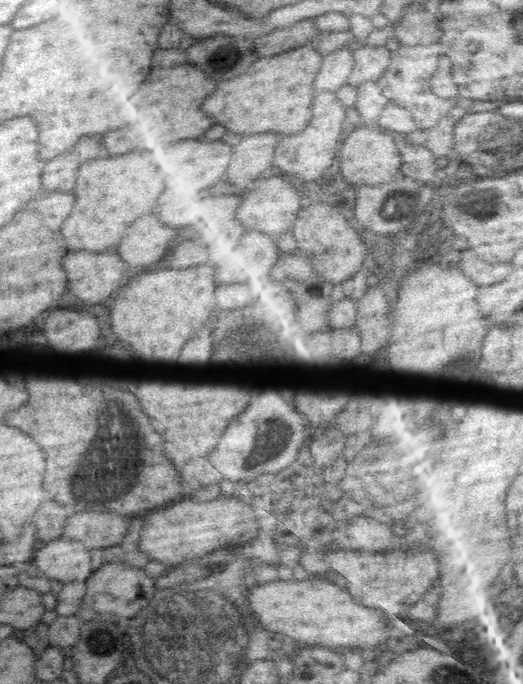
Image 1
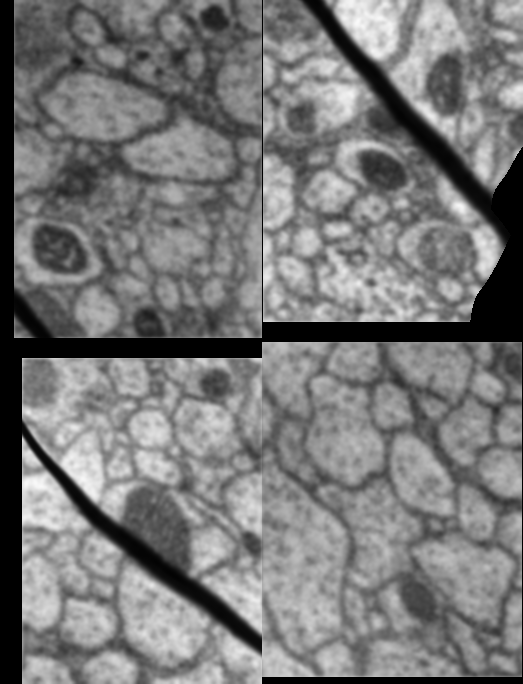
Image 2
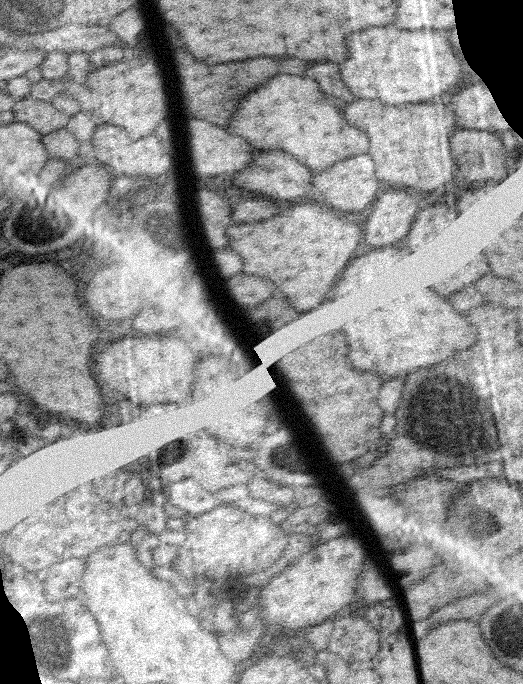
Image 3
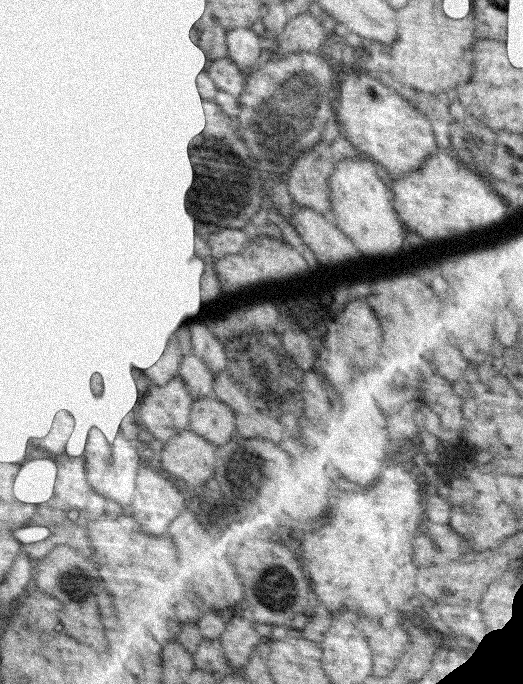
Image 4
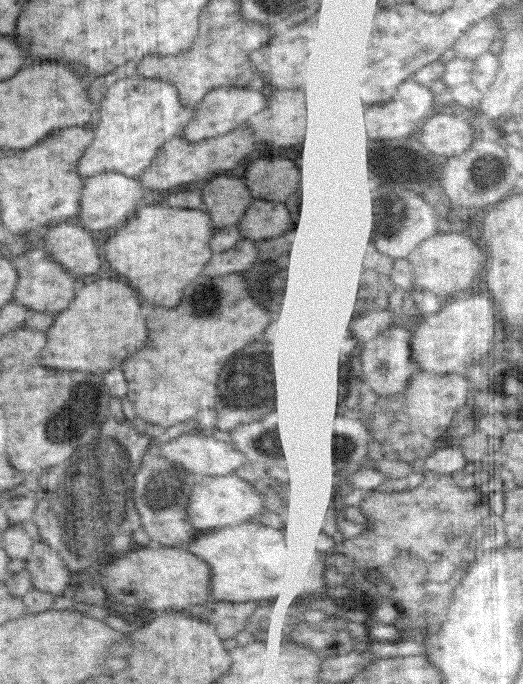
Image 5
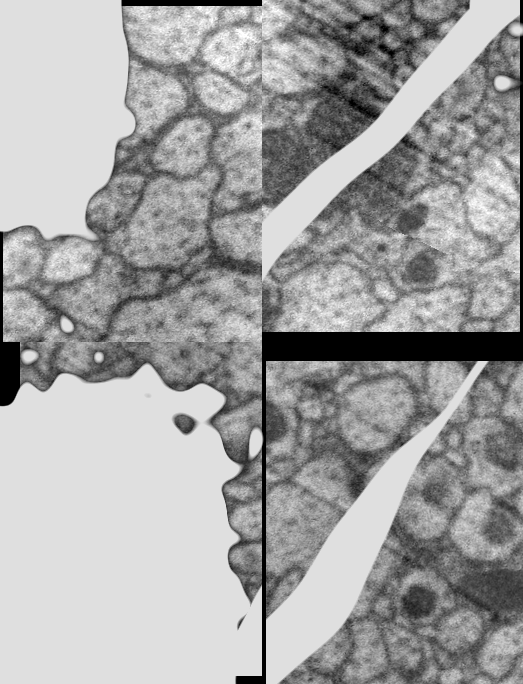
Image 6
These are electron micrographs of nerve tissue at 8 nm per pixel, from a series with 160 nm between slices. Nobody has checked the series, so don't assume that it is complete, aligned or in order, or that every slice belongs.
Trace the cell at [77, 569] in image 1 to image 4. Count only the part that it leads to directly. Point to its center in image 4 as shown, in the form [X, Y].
[245, 45]

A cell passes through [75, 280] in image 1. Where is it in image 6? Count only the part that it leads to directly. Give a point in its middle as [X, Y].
[183, 148]

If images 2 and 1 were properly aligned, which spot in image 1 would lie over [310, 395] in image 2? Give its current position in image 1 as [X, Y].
[73, 207]

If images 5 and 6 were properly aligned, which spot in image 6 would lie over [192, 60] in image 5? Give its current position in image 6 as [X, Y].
[123, 286]

